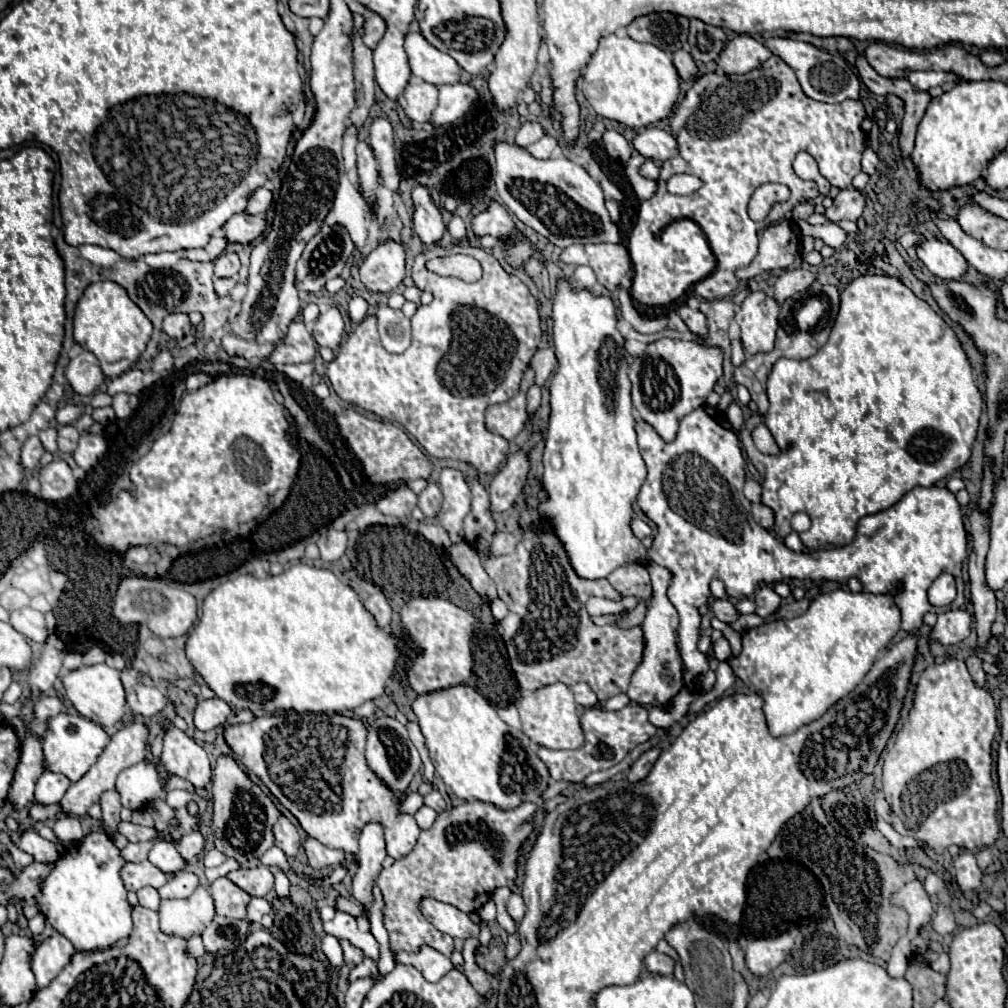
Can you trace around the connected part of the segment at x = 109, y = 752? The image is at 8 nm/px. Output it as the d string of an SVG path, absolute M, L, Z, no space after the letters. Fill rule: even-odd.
M131 724L127 728L121 728L113 738L111 742L107 744L107 748L103 750L103 754L99 756L99 760L91 766L91 770L75 784L69 786L67 794L63 796L61 800L61 808L67 812L67 814L73 814L73 816L83 816L87 814L89 806L99 802L99 796L105 792L105 790L111 790L115 788L115 778L121 770L141 762L145 758L145 750L147 750L147 736L149 736L149 730L143 726L143 724Z

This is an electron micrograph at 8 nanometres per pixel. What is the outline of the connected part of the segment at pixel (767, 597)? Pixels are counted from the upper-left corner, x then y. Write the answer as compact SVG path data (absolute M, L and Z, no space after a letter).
M763 586L755 594L755 604L757 604L757 614L761 618L767 618L767 616L771 616L771 614L777 612L777 608L781 604L781 596L771 586Z

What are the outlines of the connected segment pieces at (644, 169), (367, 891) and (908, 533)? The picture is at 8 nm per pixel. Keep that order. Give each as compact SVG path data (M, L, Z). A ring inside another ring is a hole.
M645 160L643 166L639 168L639 174L645 176L645 178L651 178L651 180L657 180L660 175L660 168L657 168L657 164L653 160Z
M367 822L359 836L359 870L353 880L353 896L365 906L369 914L371 906L371 886L375 884L381 862L385 860L385 838L383 838L383 824L381 822Z
M699 406L687 416L681 418L681 426L677 432L677 438L673 442L665 442L651 424L639 420L637 422L637 438L639 438L639 450L647 464L647 478L637 494L637 504L645 512L647 518L651 518L657 524L657 534L653 540L653 546L647 550L649 560L665 566L673 572L673 586L669 588L669 600L679 612L679 640L681 640L681 656L685 664L685 684L691 690L697 690L703 684L705 672L709 670L709 660L703 652L699 652L699 626L701 616L699 608L707 604L711 592L709 582L713 578L723 580L727 594L733 598L751 596L755 586L759 582L775 584L791 578L809 578L809 580L835 580L835 582L847 582L851 576L859 578L865 592L889 592L899 580L903 582L901 590L897 590L895 602L901 608L903 624L901 628L905 632L915 632L923 626L923 616L927 612L949 612L959 610L965 604L965 586L961 578L961 566L967 556L967 532L963 528L961 508L955 498L955 494L949 488L931 486L931 488L913 488L907 492L897 504L891 508L865 516L859 520L859 532L855 534L853 542L841 548L829 548L829 550L813 550L813 552L793 552L789 550L779 538L775 538L769 530L759 526L751 518L751 502L743 496L743 484L745 484L745 470L743 470L743 454L739 448L739 438L733 432L731 424L725 420L725 416L719 408L711 406ZM949 572L957 580L957 598L953 604L935 608L927 600L927 588L931 582L941 574Z

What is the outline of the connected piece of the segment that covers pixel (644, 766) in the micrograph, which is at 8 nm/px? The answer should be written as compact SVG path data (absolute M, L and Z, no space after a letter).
M651 748L651 750L643 752L643 754L631 764L629 774L627 774L627 780L629 780L629 782L639 782L639 780L643 780L643 778L649 774L649 770L653 768L655 760L659 758L659 752L661 752L659 748Z

